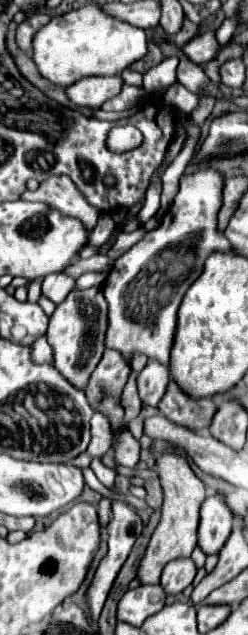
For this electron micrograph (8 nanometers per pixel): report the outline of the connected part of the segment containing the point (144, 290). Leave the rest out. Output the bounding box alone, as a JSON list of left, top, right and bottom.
[102,167,232,365]

